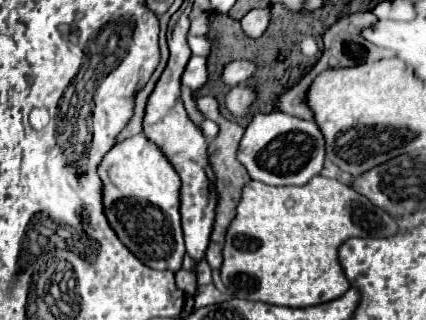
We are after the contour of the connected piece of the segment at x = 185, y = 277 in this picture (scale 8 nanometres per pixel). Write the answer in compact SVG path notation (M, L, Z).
M179 270L175 274L175 280L177 280L177 288L183 290L187 296L195 294L195 290L197 290L197 274L195 274L195 270Z

